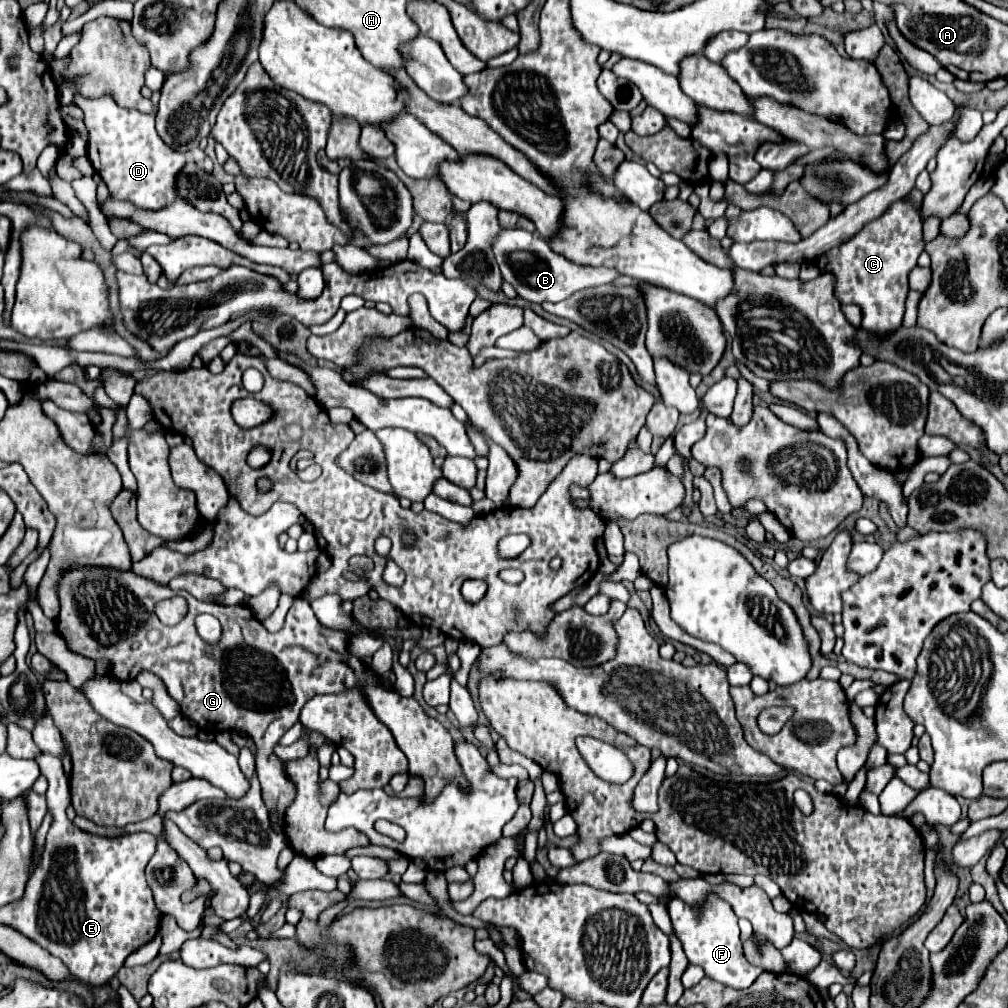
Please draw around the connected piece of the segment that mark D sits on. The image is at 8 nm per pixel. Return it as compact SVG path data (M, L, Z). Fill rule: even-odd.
M110 96L98 100L76 98L84 112L84 124L90 132L88 158L116 200L130 200L138 208L160 210L176 198L176 176L186 156L170 150L154 128L154 114L120 108Z

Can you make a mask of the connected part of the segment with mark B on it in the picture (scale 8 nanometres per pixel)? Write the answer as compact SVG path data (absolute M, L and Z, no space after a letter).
M502 228L492 244L492 250L502 276L516 288L518 296L528 302L538 302L538 304L560 302L578 290L610 284L620 276L616 270L610 268L592 268L574 264L564 256L552 252L550 246L538 234L532 234L522 228Z

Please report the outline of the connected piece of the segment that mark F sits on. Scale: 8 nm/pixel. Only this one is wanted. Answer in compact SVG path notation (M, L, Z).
M708 894L702 906L690 906L680 898L672 898L666 906L672 918L674 934L680 938L690 964L702 966L708 978L722 982L730 988L744 990L750 988L762 972L766 972L766 968L754 966L746 960L742 940L740 940L738 916L734 914L732 906L722 898L718 898L716 894Z

